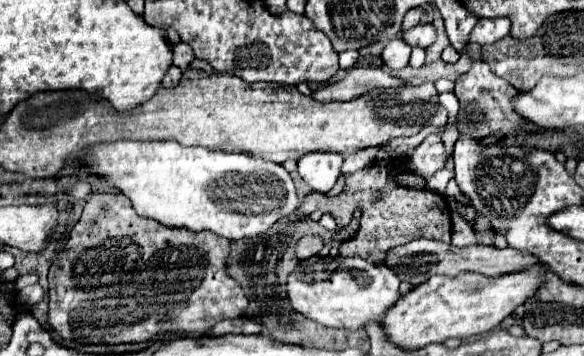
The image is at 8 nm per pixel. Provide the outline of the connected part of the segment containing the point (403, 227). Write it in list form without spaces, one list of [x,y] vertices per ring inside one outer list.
[[[383,161],[373,163],[367,169],[355,171],[345,177],[345,187],[339,195],[325,195],[325,193],[309,193],[301,201],[301,213],[311,215],[313,211],[321,209],[321,203],[325,199],[339,199],[351,205],[361,205],[361,219],[359,219],[359,229],[355,237],[347,239],[339,247],[339,255],[343,257],[361,257],[371,263],[383,263],[385,255],[389,249],[397,245],[405,245],[413,239],[443,239],[445,243],[451,243],[451,217],[449,217],[449,205],[445,201],[445,195],[427,191],[427,189],[409,189],[409,187],[399,187],[389,179],[387,167]]]

